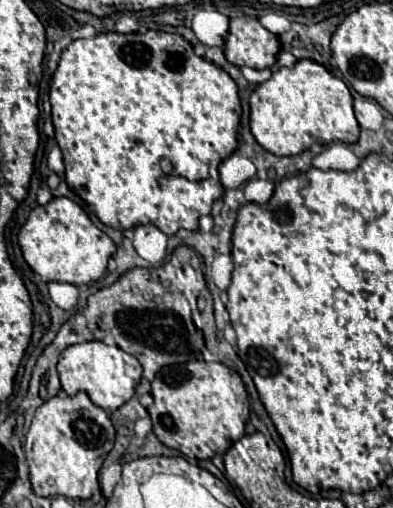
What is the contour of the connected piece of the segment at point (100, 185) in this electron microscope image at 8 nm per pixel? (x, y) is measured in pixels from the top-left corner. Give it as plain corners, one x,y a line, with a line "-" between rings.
158,30
132,32
132,34
106,32
106,34
96,34
94,38
74,40
62,50
58,68
52,78
50,104
52,104
52,122
56,130
56,142
62,150
64,164
66,164
66,182
70,190
76,192
106,226
122,230
122,228
134,228
138,224
154,224
166,236
176,234
180,228
196,230
198,218
210,214
214,200
224,194
224,188
218,176
218,166
238,146
236,136
238,136
238,124
240,124
240,112
242,112
238,88
222,68
196,56
192,44
186,42
180,34
168,34

